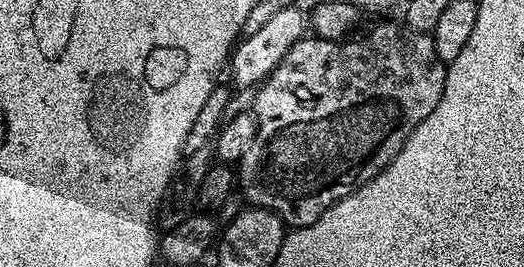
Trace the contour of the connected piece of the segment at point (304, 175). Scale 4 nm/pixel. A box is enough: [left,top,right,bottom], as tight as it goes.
[236,21,447,228]

